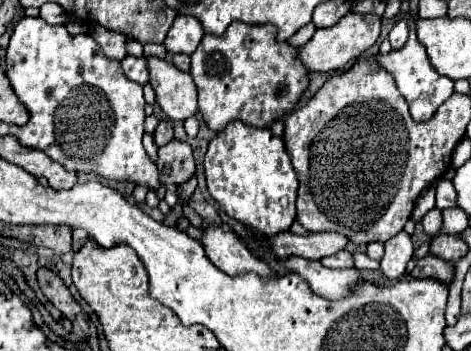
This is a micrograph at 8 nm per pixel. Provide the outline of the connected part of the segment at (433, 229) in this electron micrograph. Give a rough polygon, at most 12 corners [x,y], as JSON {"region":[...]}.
{"region":[[437,208],[423,216],[421,224],[431,238],[441,234],[443,214]]}

